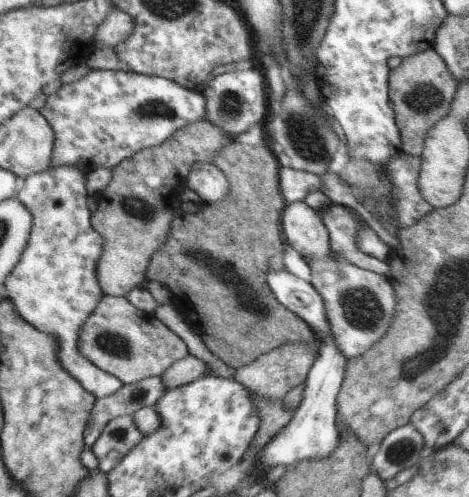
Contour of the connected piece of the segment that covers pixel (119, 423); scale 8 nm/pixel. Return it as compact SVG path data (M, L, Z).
M130 415L112 419L104 428L103 433L95 440L91 449L98 459L98 468L107 473L131 448L143 437L140 430L132 423Z

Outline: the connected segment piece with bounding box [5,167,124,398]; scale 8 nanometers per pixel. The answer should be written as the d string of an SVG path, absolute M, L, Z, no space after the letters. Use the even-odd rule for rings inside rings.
M56 167L48 168L44 172L30 175L28 179L25 179L22 190L18 193L17 199L33 214L32 220L32 232L27 245L26 252L23 253L22 259L18 262L16 269L8 276L6 281L6 292L7 299L12 303L14 312L22 317L25 321L28 321L31 325L34 325L40 332L46 333L47 335L53 336L57 340L57 356L58 362L61 367L67 372L74 376L90 393L96 398L113 395L121 386L124 385L122 381L118 380L118 377L112 376L110 373L104 372L101 368L94 366L92 362L86 358L79 351L79 336L81 335L83 325L89 316L93 314L93 310L99 303L99 300L104 294L101 289L101 284L98 280L98 264L102 259L101 256L104 254L105 237L102 233L99 233L97 229L93 227L92 213L86 205L87 188L85 185L85 170L82 171L78 167Z

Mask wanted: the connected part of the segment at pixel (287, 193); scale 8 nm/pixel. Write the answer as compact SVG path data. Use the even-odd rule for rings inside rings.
M284 163L279 168L279 183L287 205L303 204L308 193L322 191L322 182L318 175L299 171Z

